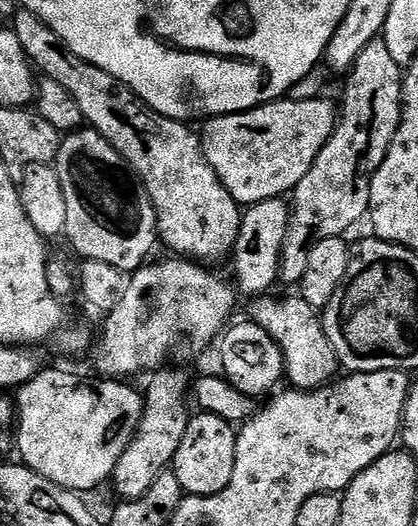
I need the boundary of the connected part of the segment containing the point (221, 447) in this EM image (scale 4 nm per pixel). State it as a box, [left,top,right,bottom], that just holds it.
[173,411,237,497]

